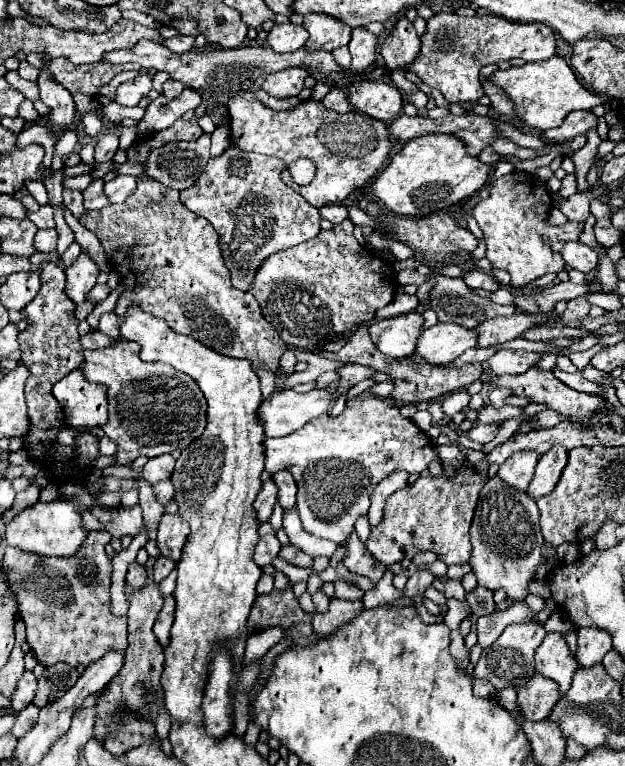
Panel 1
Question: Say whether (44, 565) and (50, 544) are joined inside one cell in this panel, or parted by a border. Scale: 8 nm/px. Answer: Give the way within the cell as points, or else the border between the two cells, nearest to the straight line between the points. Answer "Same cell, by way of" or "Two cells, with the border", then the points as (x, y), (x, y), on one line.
Two cells, with the border (7, 547), (19, 548), (22, 552), (38, 556), (74, 556), (82, 547), (82, 544), (85, 543), (89, 533)

